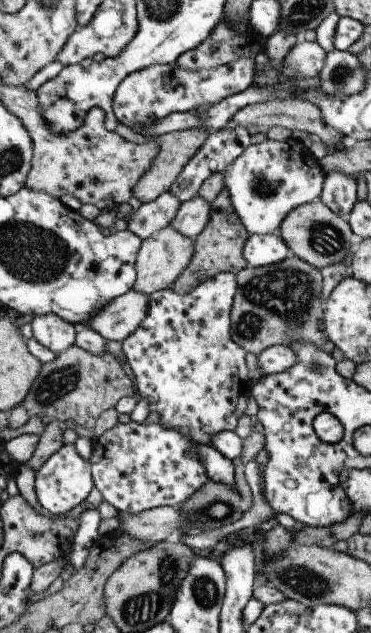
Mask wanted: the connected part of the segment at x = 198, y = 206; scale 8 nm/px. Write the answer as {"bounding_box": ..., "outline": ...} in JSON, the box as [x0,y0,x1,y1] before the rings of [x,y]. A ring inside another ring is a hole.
{"bounding_box":[170,196,210,240],"outline":[[[199,196],[182,202],[170,227],[174,227],[184,237],[194,240],[206,228],[210,219],[210,205]]]}

